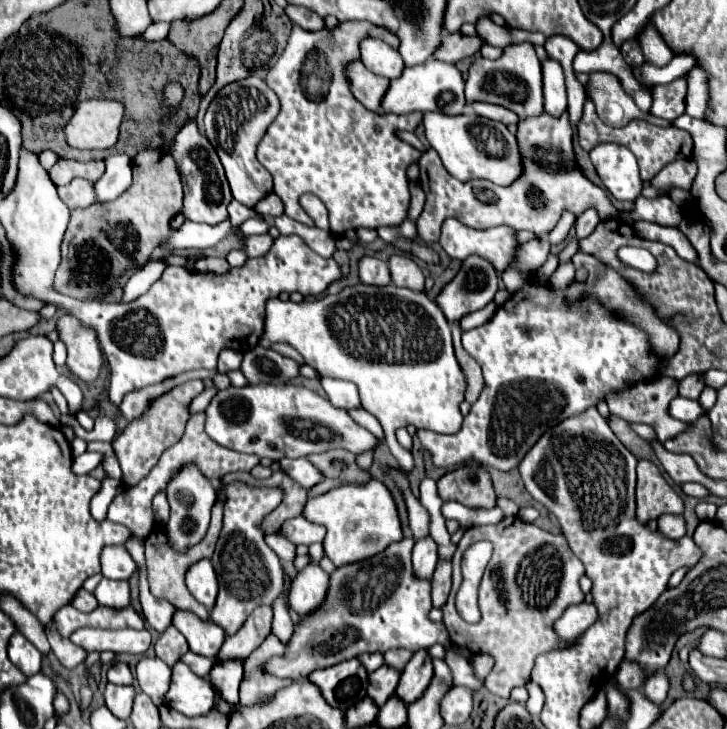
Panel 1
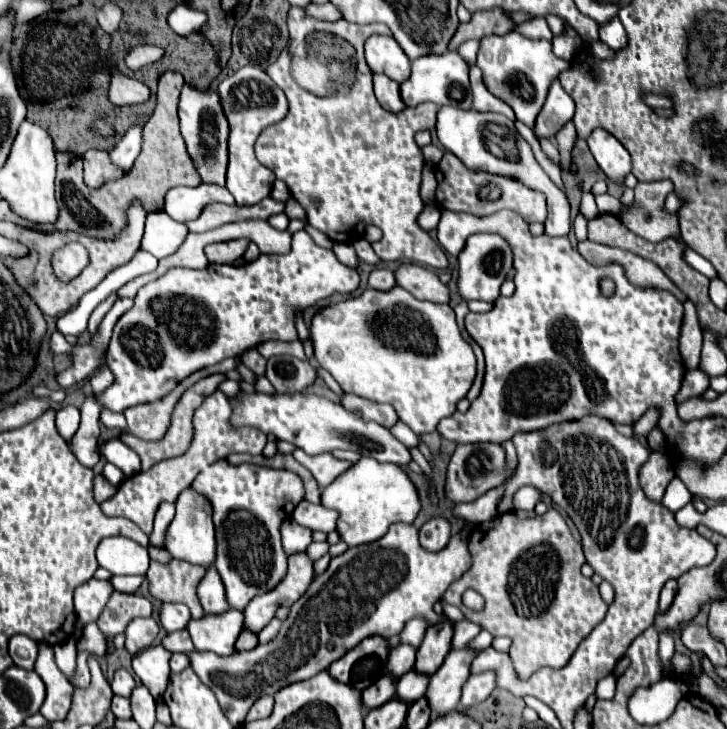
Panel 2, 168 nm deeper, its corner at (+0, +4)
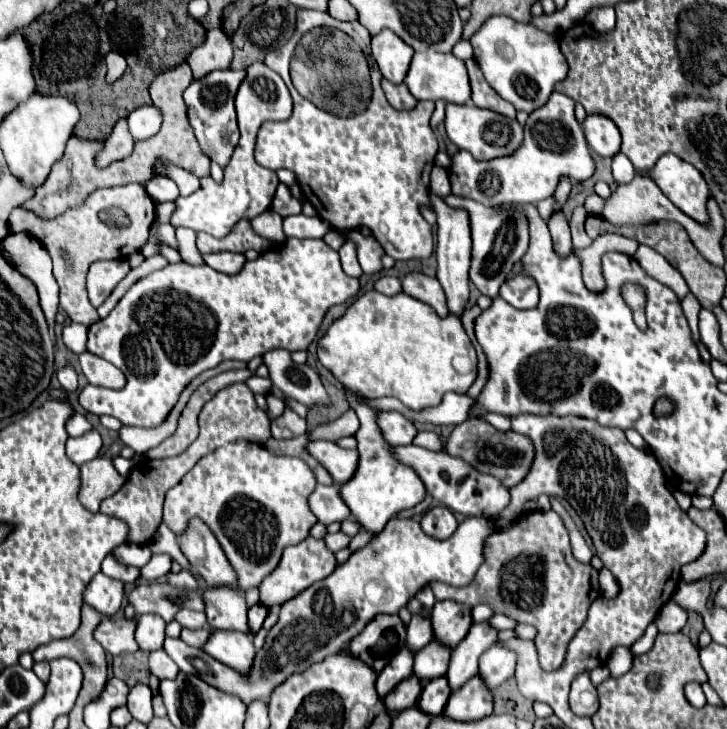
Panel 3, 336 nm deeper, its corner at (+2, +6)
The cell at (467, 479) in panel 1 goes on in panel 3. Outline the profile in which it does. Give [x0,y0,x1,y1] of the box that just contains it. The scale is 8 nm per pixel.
[446,419,534,487]

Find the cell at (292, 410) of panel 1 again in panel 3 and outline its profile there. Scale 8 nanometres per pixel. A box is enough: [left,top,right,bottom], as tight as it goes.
[394,445,510,519]

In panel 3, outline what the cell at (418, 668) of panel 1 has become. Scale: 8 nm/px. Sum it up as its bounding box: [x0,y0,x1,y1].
[432,599,472,647]

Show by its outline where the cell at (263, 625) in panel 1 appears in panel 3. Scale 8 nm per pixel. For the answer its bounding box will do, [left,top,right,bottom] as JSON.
[260,537,338,609]

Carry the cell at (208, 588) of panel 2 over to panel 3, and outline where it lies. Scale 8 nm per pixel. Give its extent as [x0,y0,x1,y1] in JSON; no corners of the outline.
[204,587,252,635]

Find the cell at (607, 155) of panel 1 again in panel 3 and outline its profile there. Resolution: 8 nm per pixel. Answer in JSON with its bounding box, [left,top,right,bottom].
[584,115,620,157]

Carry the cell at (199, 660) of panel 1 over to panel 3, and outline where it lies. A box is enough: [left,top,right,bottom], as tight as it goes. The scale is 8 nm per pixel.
[150,649,178,681]

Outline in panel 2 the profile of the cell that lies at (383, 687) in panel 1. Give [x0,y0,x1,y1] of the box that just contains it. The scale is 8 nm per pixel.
[388,645,416,679]

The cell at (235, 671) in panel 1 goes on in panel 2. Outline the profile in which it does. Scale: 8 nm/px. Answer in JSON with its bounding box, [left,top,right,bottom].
[236,631,258,653]

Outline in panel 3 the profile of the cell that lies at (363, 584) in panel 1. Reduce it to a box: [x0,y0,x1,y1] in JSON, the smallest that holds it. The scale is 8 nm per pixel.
[164,517,494,703]

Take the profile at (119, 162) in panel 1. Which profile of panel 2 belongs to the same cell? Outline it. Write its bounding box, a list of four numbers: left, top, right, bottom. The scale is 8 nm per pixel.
[110,125,142,173]

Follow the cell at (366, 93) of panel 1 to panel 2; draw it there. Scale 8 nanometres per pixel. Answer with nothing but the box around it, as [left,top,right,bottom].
[372,73,404,113]

